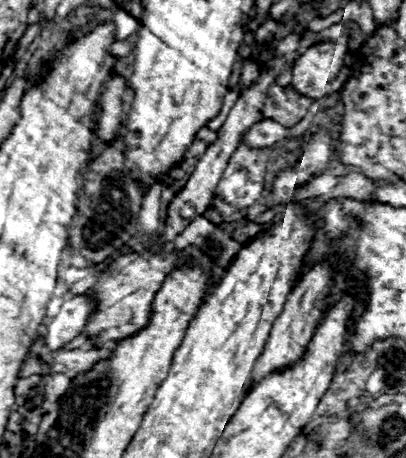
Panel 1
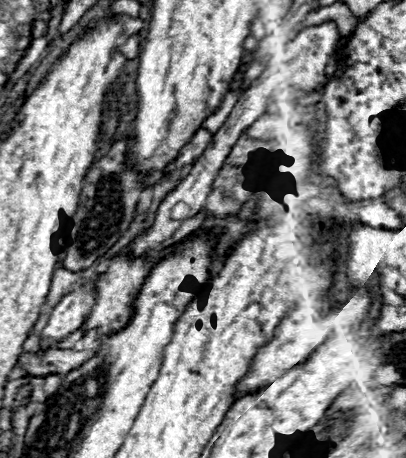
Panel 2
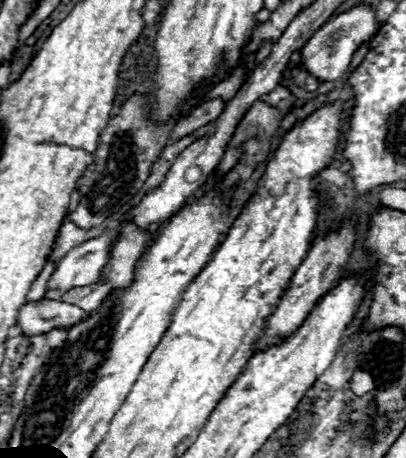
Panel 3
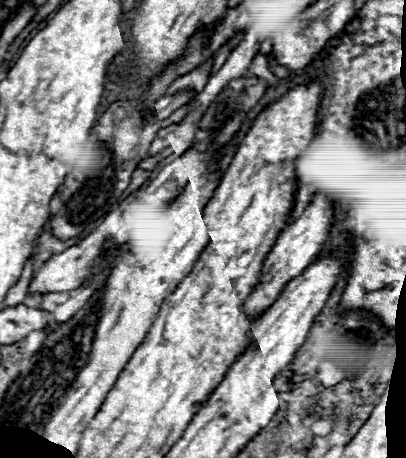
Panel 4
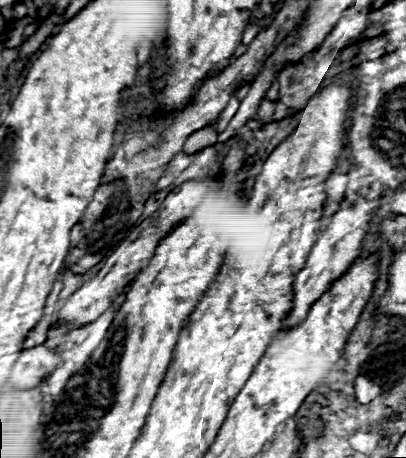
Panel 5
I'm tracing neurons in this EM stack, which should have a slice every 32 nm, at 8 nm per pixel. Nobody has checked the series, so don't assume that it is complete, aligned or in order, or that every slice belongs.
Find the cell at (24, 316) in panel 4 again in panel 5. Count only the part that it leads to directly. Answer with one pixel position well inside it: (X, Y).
(33, 366)

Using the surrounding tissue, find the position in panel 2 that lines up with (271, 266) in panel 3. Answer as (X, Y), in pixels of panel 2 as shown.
(270, 296)

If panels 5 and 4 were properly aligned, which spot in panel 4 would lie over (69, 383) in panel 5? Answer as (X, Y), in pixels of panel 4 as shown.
(46, 341)

